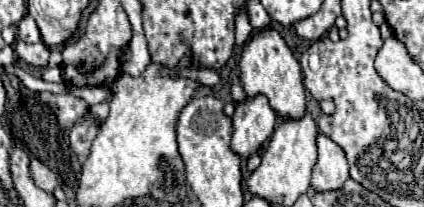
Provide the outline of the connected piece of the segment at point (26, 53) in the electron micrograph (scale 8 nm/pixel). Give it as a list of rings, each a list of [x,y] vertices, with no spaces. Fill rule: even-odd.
[[[18,40],[16,42],[16,54],[18,54],[20,60],[24,60],[26,64],[30,64],[34,68],[46,68],[50,50],[42,42],[38,42],[38,44],[26,44],[26,42]]]

